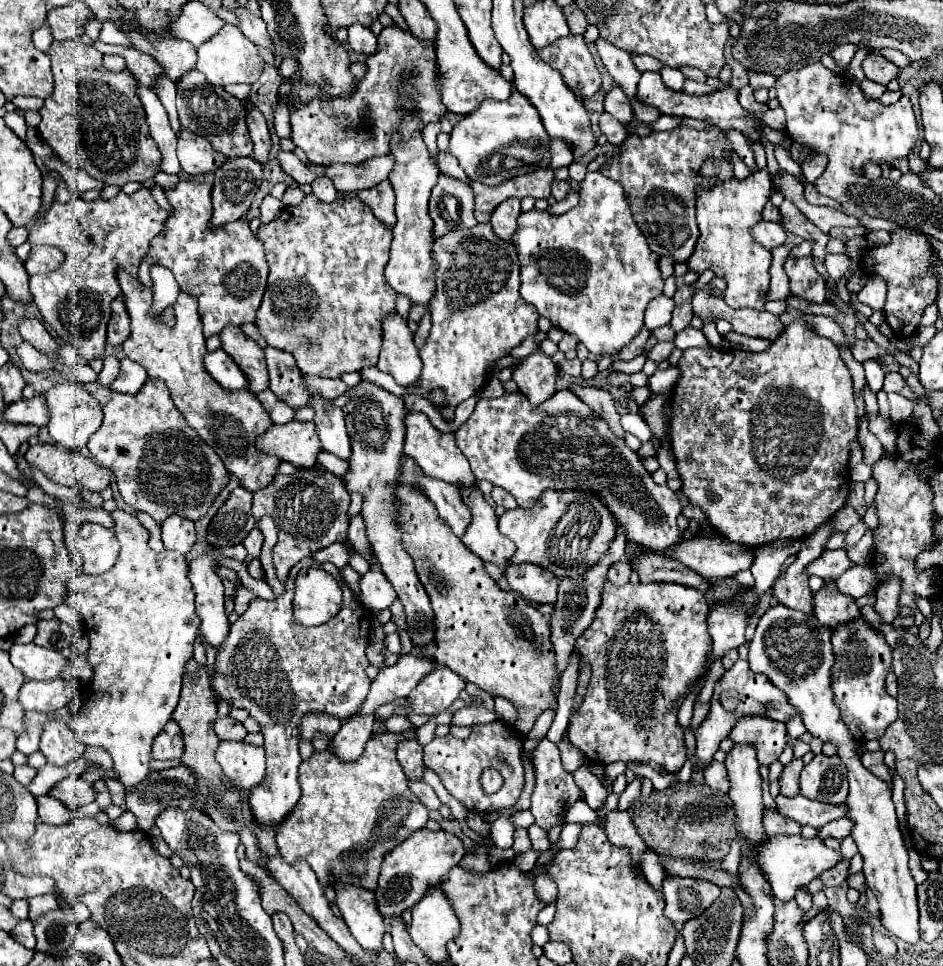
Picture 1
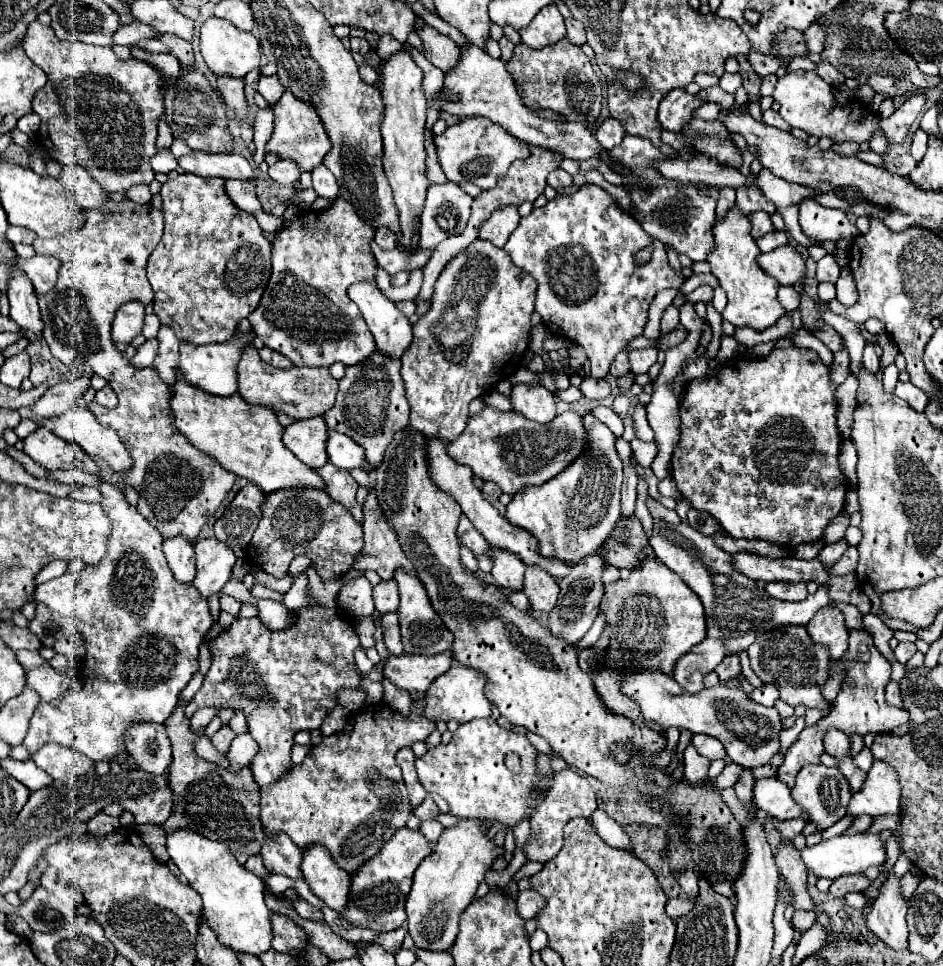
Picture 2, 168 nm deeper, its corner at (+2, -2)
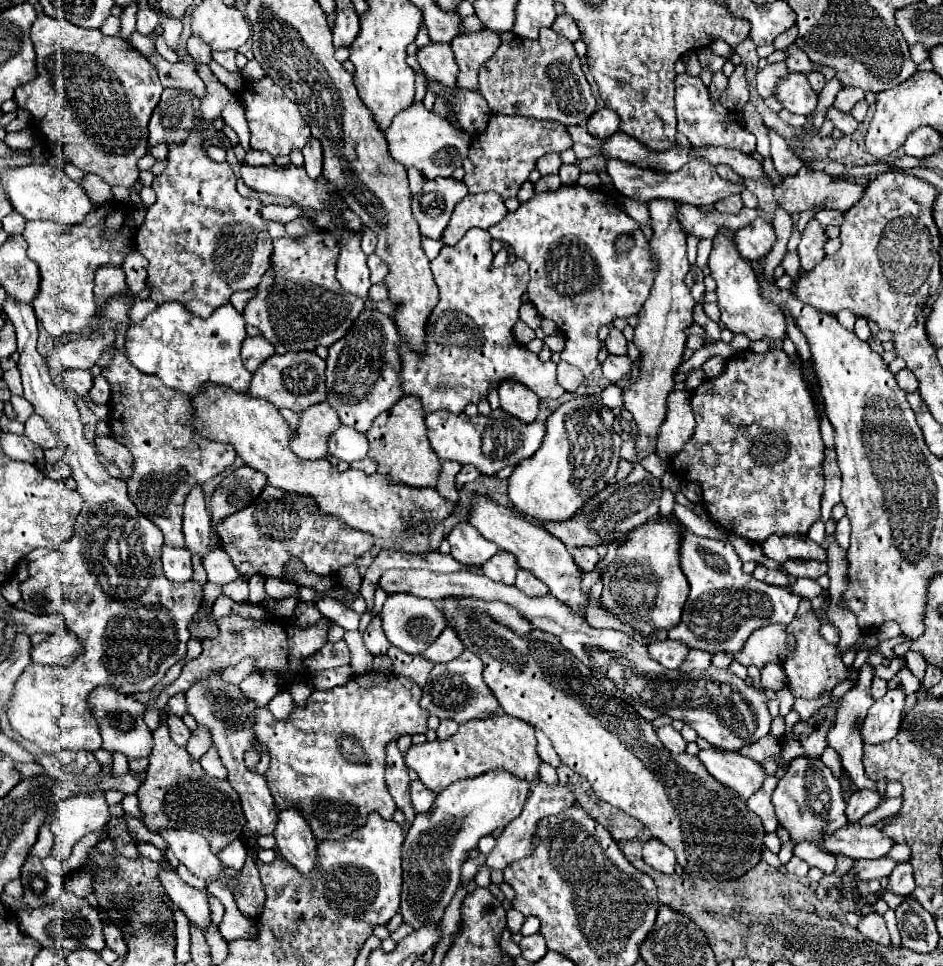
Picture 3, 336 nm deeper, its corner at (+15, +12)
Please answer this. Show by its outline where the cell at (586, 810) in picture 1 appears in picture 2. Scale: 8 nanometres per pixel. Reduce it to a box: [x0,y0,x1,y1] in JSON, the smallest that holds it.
[592,810,630,850]

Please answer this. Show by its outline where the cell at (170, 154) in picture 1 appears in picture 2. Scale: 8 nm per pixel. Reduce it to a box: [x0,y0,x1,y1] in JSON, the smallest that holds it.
[152,150,178,174]

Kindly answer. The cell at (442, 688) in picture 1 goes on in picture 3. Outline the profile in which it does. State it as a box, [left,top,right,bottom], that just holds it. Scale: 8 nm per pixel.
[421,650,499,722]

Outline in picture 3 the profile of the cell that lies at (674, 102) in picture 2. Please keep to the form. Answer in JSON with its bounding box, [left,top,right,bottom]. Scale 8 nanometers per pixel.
[675,74,755,154]

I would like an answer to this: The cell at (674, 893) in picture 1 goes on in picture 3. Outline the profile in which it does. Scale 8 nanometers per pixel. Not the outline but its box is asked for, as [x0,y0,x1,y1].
[643,838,677,874]

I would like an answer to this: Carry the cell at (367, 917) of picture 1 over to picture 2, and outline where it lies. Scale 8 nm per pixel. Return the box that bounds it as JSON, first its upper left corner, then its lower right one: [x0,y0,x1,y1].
[302,846,350,910]

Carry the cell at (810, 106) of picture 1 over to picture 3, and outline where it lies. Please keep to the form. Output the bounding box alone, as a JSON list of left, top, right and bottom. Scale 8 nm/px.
[773,72,817,114]

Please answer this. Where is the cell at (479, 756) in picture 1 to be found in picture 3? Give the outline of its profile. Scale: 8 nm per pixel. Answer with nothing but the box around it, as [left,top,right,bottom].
[405,714,543,794]

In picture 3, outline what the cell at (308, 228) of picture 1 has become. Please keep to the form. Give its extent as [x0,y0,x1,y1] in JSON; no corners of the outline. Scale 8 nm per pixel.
[245,230,363,354]

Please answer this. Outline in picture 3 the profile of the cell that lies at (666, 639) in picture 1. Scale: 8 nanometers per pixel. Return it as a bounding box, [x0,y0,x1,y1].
[603,520,689,638]

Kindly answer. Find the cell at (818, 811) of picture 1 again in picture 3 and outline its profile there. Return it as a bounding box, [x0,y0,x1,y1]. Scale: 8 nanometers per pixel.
[699,748,767,800]

